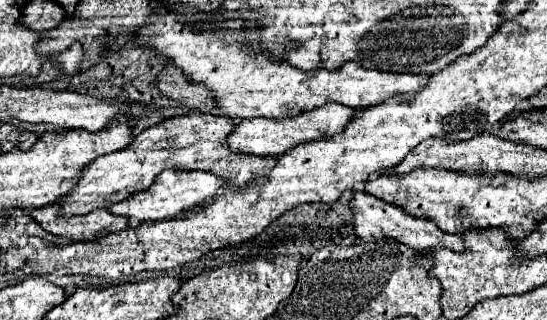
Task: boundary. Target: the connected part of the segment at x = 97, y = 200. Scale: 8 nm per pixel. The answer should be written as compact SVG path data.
M190 111L180 117L164 119L162 123L144 129L134 141L114 153L94 159L88 167L82 169L76 187L58 199L60 215L86 215L92 209L108 209L118 201L124 201L128 195L146 189L154 183L154 177L164 169L182 169L182 171L210 171L226 181L230 187L246 187L260 177L270 175L270 169L276 165L276 157L258 157L246 153L234 153L226 147L226 137L234 131L234 123L228 117Z

